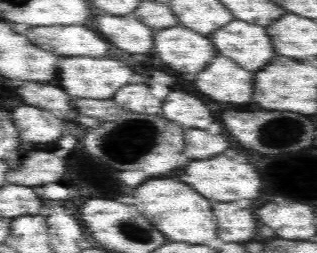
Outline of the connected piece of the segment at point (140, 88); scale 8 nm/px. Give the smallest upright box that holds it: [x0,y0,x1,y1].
[113,84,162,114]

